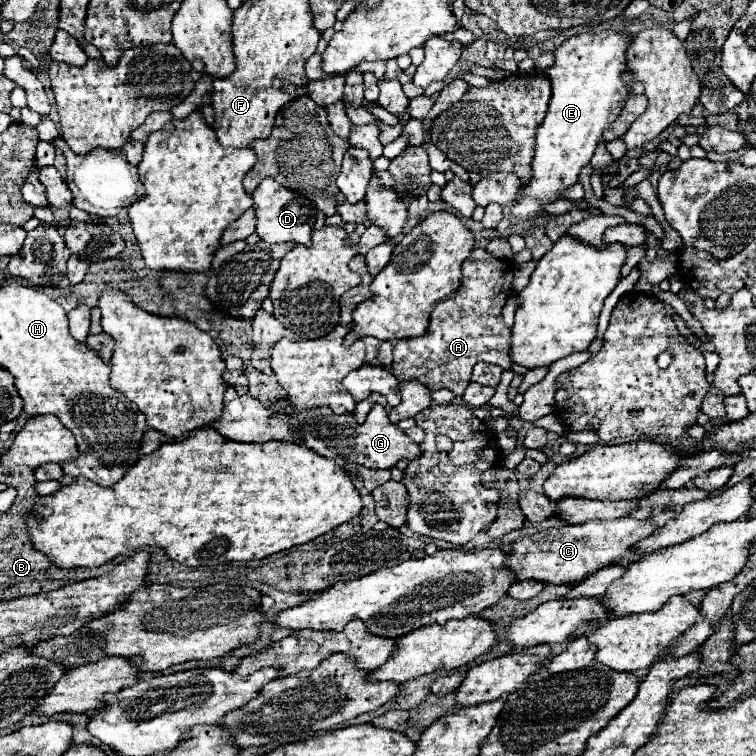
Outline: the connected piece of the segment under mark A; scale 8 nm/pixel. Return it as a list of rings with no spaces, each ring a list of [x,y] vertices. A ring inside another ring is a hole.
[[[473,249],[469,259],[461,265],[461,271],[461,287],[433,309],[427,333],[423,337],[395,341],[391,371],[399,381],[415,379],[431,391],[445,387],[455,395],[461,395],[469,385],[471,369],[477,363],[495,363],[503,369],[511,369],[511,331],[503,323],[501,309],[511,295],[515,265],[511,261],[495,259],[487,249]]]

